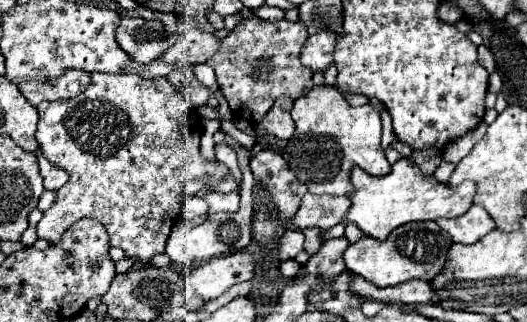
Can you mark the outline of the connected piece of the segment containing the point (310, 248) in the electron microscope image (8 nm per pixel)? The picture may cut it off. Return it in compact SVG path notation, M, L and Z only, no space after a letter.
M304 230L304 234L308 236L308 240L306 240L306 244L304 244L306 252L308 252L308 254L318 252L318 248L320 248L320 244L322 244L322 240L320 240L322 230Z

